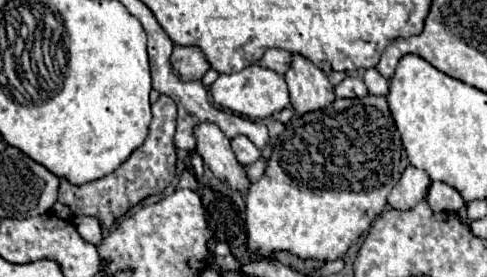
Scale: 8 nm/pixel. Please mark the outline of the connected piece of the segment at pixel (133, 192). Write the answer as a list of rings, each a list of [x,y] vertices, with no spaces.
[[[161,95],[153,105],[153,121],[149,125],[149,133],[145,137],[145,143],[131,153],[131,157],[111,175],[85,183],[81,187],[71,185],[69,181],[61,181],[59,187],[59,201],[71,209],[73,215],[91,215],[95,217],[103,229],[109,229],[115,225],[115,221],[125,215],[131,207],[135,207],[139,201],[163,193],[169,183],[175,177],[177,169],[177,155],[175,155],[175,123],[177,123],[177,105],[167,95]]]

